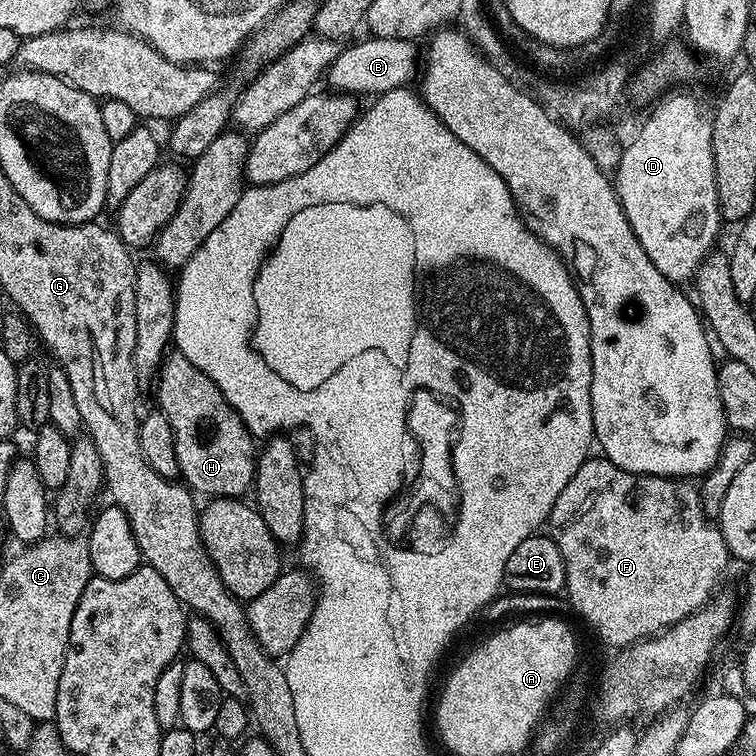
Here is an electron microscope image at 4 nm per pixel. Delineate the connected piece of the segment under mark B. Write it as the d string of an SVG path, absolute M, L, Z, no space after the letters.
M372 36L367 39L357 39L352 42L357 42L357 44L349 43L341 47L339 54L327 70L327 87L338 92L347 92L349 96L357 98L363 98L363 96L375 98L395 88L411 85L412 75L414 75L414 80L418 72L418 56L416 60L415 48L417 45L411 40L399 40L398 38Z

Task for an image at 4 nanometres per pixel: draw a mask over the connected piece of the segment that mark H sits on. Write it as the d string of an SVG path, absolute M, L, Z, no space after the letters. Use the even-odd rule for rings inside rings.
M175 350L164 357L159 372L154 377L156 384L155 407L170 422L174 434L174 454L178 458L183 483L193 493L217 497L243 497L243 492L253 487L256 478L257 445L252 445L254 436L245 426L242 418L229 408L223 398L217 404L207 404L204 396L220 396L218 386ZM204 412L212 433L204 440Z

